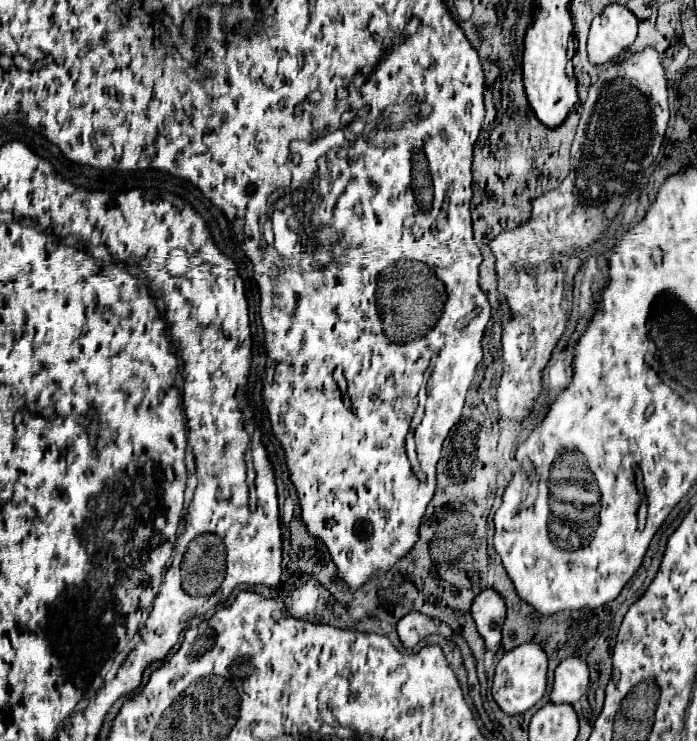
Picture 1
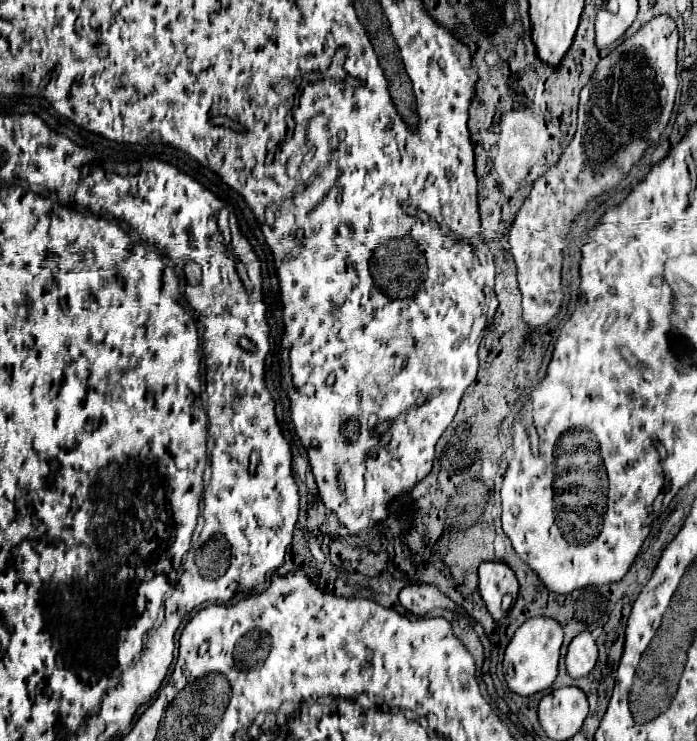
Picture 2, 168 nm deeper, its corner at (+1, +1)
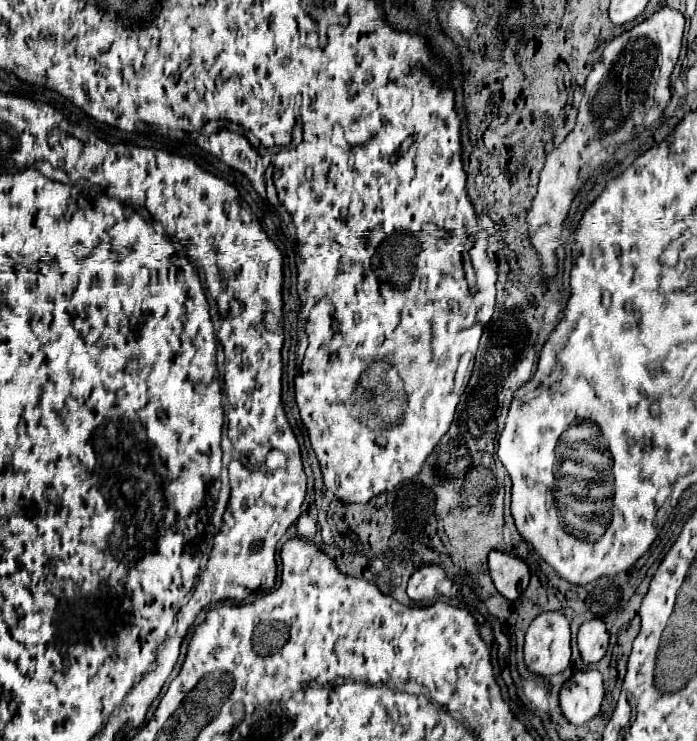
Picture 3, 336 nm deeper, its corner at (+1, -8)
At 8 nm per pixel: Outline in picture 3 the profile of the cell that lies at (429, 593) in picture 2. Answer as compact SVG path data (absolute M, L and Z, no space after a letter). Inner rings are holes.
M421 567L419 571L415 571L409 579L407 585L407 595L411 601L415 603L427 603L433 601L435 597L443 595L443 597L455 597L455 599L463 599L463 593L457 591L457 587L445 577L441 567Z

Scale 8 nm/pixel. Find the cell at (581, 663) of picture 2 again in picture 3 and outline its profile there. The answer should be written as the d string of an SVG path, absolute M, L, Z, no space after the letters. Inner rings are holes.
M591 619L581 625L577 633L577 645L581 653L581 661L585 665L595 665L607 651L609 633L601 619Z

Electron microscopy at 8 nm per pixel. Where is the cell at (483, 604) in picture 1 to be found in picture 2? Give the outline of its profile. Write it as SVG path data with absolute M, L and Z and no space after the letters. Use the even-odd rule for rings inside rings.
M483 560L479 566L479 590L487 604L487 610L495 620L501 620L507 614L507 610L501 606L501 600L507 592L515 596L519 582L509 564L499 560Z

